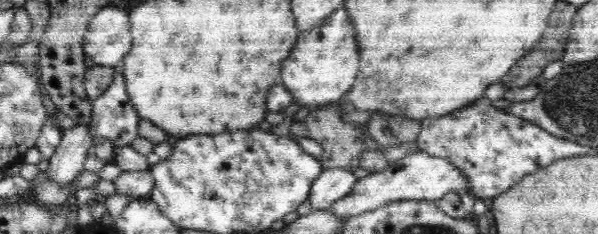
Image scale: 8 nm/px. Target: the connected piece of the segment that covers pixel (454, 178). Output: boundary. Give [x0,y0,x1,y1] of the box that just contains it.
[327,150,472,218]

